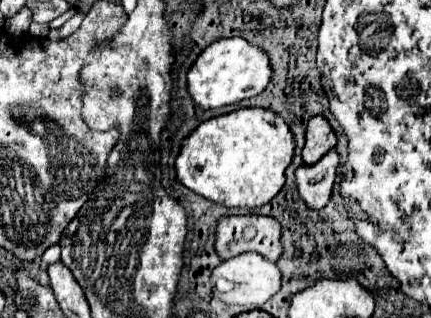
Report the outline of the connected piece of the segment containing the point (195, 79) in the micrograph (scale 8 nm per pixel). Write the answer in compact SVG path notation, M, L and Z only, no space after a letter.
M241 37L213 41L187 71L187 91L201 109L219 109L259 95L271 79L269 57Z

